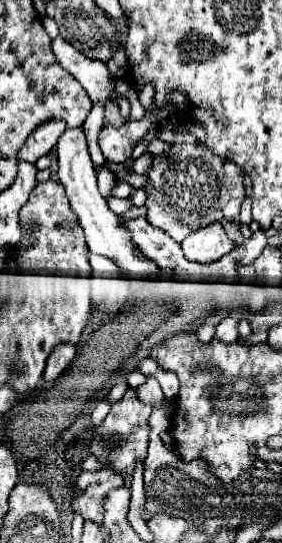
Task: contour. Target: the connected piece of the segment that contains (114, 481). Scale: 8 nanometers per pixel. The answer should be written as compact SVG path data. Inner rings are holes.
M112 469L104 471L82 471L76 483L76 495L74 495L74 511L80 513L88 521L96 521L102 525L104 507L102 501L108 495L110 489L124 485L122 475L112 473Z

